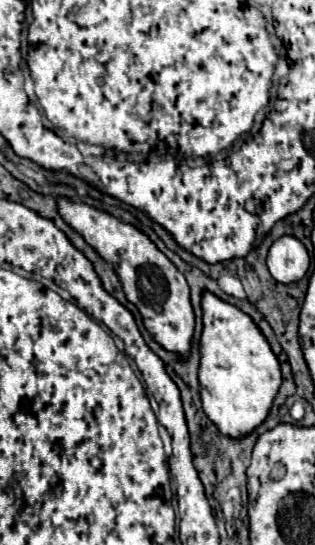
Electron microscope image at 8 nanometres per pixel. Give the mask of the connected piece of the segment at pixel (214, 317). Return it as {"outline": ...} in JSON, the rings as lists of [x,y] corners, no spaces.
{"outline":[[[212,293],[202,297],[204,329],[200,337],[200,397],[202,409],[218,431],[232,439],[244,439],[264,423],[278,395],[282,375],[276,355],[252,319]]]}

